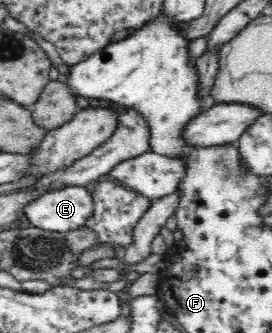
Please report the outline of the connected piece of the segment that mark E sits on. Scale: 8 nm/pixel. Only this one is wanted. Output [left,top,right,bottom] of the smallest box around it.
[23,185,94,230]

